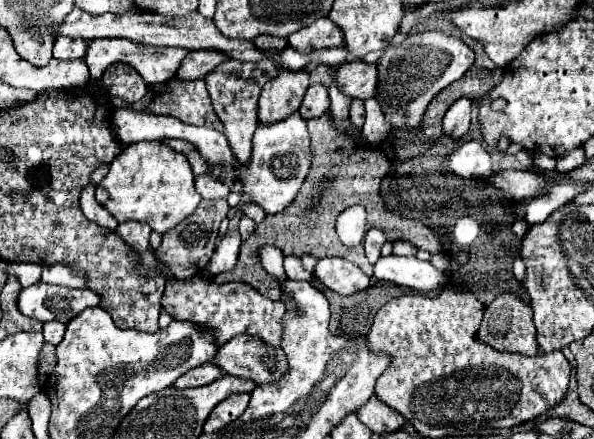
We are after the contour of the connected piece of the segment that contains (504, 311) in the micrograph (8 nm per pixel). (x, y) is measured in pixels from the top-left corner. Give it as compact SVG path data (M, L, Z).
M500 293L486 307L478 337L480 337L480 341L488 343L490 347L494 347L498 351L522 353L522 355L536 355L538 353L536 331L534 331L534 323L532 323L532 307L528 303L524 303L520 297L516 297L514 293Z

